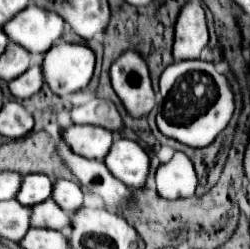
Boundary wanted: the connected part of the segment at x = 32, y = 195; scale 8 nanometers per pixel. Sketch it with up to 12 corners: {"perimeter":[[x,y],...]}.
{"perimeter":[[25,175],[17,201],[33,207],[51,197],[53,179]]}

